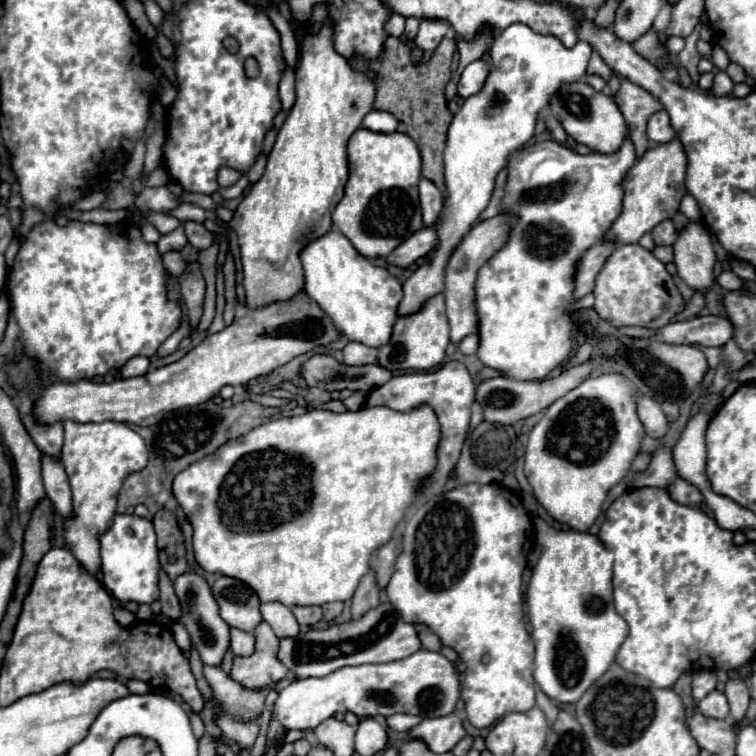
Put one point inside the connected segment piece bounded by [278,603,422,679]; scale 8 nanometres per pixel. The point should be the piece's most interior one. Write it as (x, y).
(380, 636)

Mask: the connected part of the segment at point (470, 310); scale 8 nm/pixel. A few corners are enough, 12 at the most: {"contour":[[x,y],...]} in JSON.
{"contour":[[514,219],[476,223],[446,267],[450,341],[478,331],[478,269],[508,241]]}

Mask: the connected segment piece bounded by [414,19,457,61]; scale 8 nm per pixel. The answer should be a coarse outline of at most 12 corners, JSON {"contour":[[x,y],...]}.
{"contour":[[422,19],[414,43],[424,61],[444,35],[457,39],[444,19]]}

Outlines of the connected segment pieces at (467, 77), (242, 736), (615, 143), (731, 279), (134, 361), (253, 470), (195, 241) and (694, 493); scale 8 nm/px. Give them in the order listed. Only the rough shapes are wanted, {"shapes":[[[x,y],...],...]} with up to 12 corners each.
{"shapes":[[[472,61],[460,75],[458,95],[478,93],[488,77],[488,65]],[[218,711],[222,739],[250,749],[258,723],[242,723]],[[564,85],[550,111],[570,137],[610,155],[628,137],[612,97]],[[722,271],[722,289],[742,289],[742,279],[732,271]],[[132,357],[122,369],[122,377],[138,377],[148,371],[148,357]],[[430,407],[312,409],[178,473],[204,571],[352,599]],[[186,221],[188,239],[194,247],[212,245],[212,233],[202,223]],[[680,475],[668,493],[682,505],[700,505],[702,491]]]}

